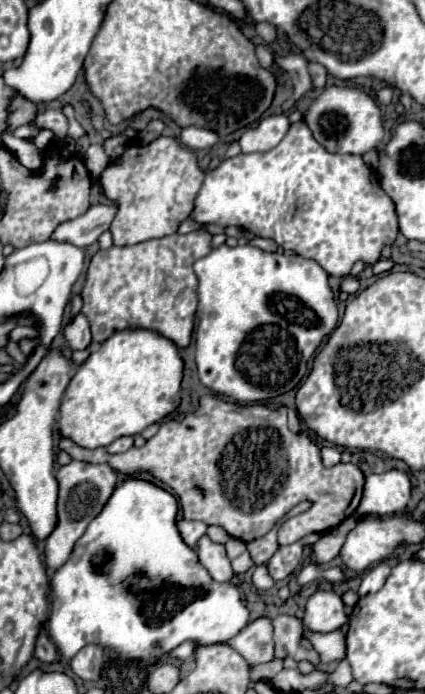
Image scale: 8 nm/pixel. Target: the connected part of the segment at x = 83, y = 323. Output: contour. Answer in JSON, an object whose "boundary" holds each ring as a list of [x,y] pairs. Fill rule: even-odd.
{"boundary":[[[84,314],[76,316],[76,320],[64,328],[64,336],[66,336],[66,342],[68,342],[70,350],[90,348],[92,334],[90,334],[90,324],[88,324],[86,316]]]}

